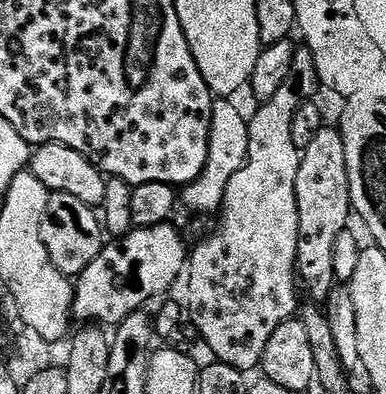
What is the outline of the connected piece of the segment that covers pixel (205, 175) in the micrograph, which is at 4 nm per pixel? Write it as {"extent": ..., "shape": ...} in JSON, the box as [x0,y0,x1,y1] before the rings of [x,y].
{"extent":[180,99,249,214],"shape":[[[219,99],[214,102],[207,165],[200,178],[186,184],[180,192],[182,206],[195,213],[216,214],[220,210],[231,177],[242,168],[249,157],[248,120],[232,103],[233,101],[229,99]]]}

